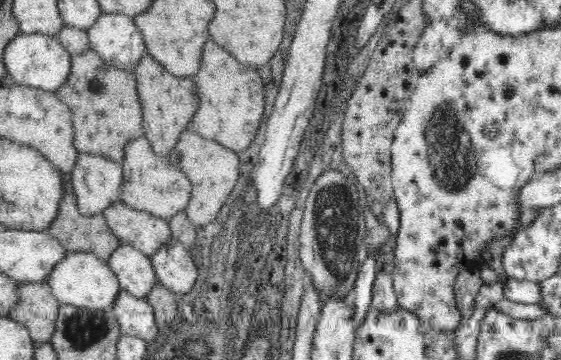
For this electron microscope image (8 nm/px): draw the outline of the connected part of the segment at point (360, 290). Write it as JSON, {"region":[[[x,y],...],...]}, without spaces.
{"region":[[[368,254],[356,279],[351,300],[354,303],[353,320],[358,324],[366,315],[373,299],[373,288],[377,275],[376,260]]]}

